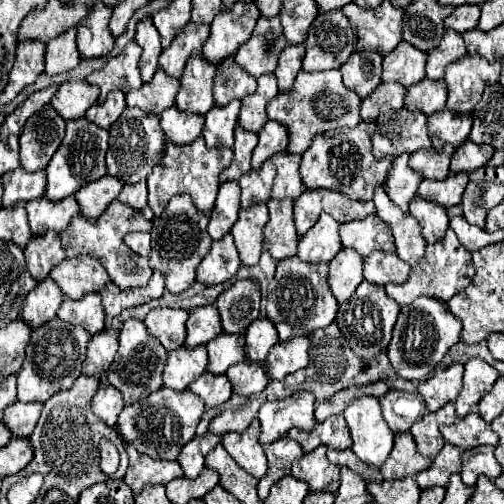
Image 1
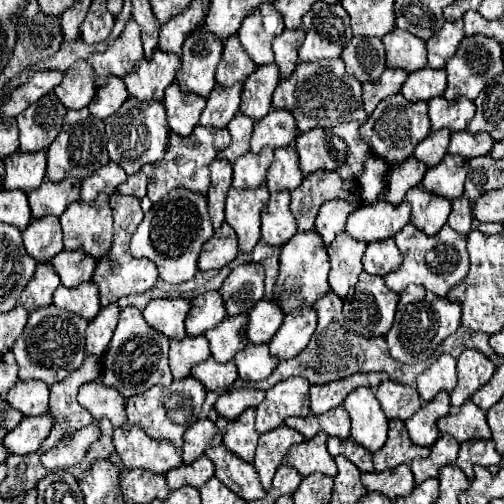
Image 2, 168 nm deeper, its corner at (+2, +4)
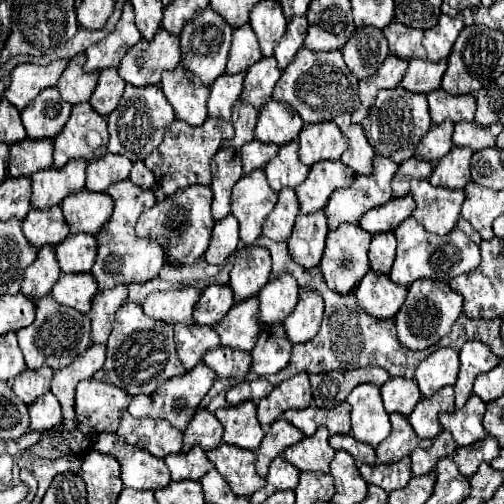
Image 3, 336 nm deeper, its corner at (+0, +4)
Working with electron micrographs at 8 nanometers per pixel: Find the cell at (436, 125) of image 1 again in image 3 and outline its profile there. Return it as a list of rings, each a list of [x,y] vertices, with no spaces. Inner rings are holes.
[[[440,88],[428,94],[428,104],[430,104],[430,116],[434,124],[442,124],[444,120],[452,120],[454,124],[474,120],[476,98],[472,94],[454,96]]]

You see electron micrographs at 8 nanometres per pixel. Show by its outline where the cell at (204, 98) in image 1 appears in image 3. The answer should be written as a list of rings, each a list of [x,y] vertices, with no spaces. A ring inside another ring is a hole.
[[[206,8],[194,20],[190,20],[180,34],[180,50],[182,50],[180,66],[190,70],[190,74],[198,78],[202,84],[210,86],[220,74],[224,74],[230,42],[232,42],[232,28],[214,10]]]

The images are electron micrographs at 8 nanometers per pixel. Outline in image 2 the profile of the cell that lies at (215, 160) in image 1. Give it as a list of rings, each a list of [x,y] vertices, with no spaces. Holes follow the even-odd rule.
[[[196,126],[194,132],[186,138],[170,132],[166,154],[156,164],[144,164],[142,172],[148,176],[148,198],[152,202],[160,202],[172,188],[188,188],[206,196],[210,186],[210,162],[216,158],[218,150],[230,144],[230,132],[226,128],[208,128]]]

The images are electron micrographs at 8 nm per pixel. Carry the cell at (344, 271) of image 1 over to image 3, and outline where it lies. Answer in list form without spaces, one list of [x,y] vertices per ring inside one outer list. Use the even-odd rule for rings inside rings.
[[[342,224],[334,232],[328,234],[326,252],[322,256],[320,270],[322,270],[330,290],[334,290],[338,294],[348,294],[356,288],[358,280],[362,280],[362,276],[366,276],[366,272],[370,270],[370,266],[368,266],[370,240],[372,240],[372,236],[366,230],[362,230],[358,224]]]

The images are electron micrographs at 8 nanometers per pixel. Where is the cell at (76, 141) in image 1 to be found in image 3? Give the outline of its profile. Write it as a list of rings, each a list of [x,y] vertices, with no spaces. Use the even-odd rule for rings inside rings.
[[[86,104],[72,106],[72,114],[54,140],[54,168],[64,168],[72,158],[94,160],[94,156],[106,156],[108,132],[106,118],[94,112]]]

